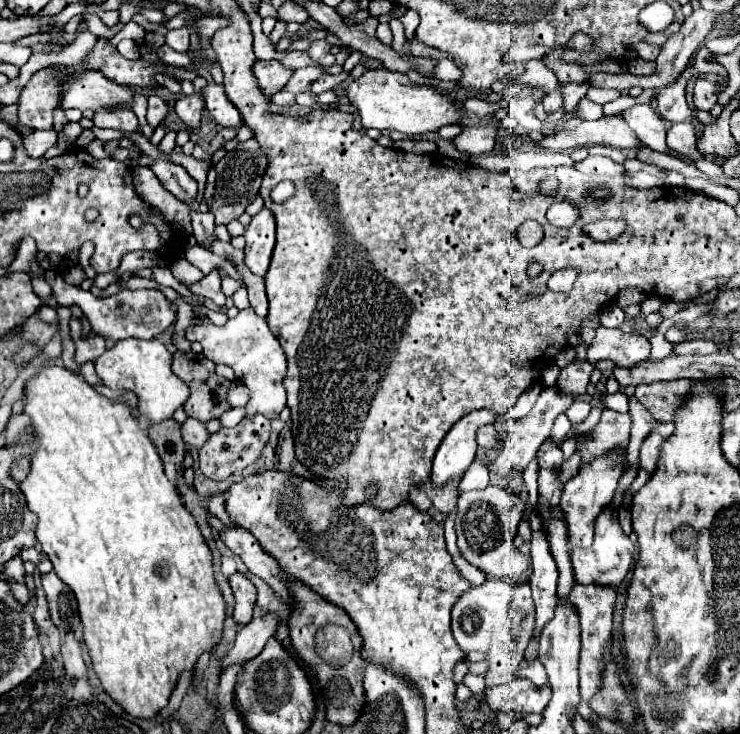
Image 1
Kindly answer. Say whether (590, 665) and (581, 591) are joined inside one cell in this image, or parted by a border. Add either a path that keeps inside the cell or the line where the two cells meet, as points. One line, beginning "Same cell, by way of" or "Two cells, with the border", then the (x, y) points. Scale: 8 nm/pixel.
Same cell, by way of (590, 653), (584, 635)

